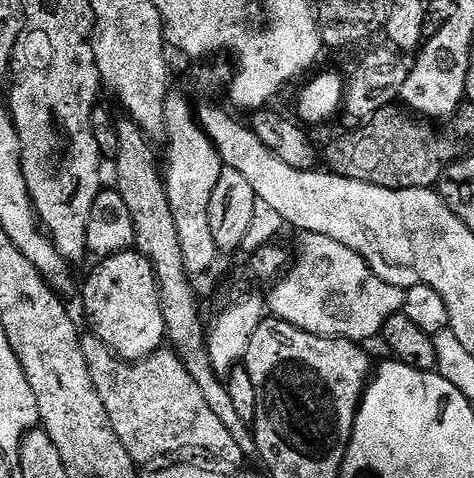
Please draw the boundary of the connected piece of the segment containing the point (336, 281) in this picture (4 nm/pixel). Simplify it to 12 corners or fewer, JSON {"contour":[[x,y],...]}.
{"contour":[[301,233],[266,310],[367,343],[404,308],[346,244]]}

